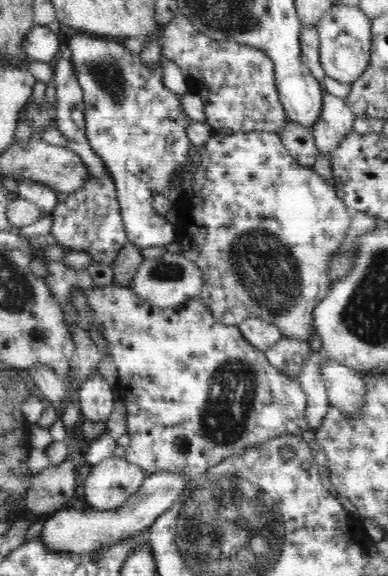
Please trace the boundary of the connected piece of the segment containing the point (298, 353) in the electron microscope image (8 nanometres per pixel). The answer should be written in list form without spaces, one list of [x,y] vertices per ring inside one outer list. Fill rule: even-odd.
[[[283,336],[283,339],[266,349],[264,354],[273,367],[283,371],[287,377],[297,380],[312,351],[309,342]]]

